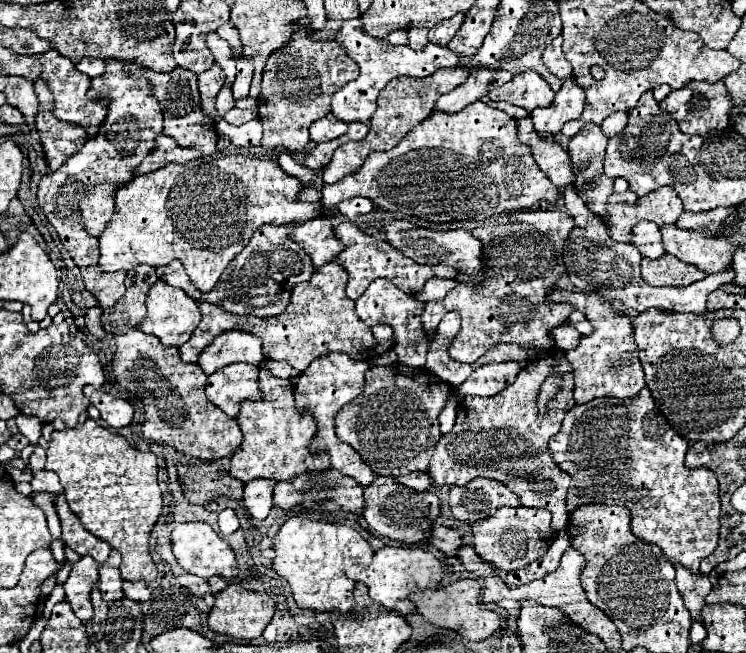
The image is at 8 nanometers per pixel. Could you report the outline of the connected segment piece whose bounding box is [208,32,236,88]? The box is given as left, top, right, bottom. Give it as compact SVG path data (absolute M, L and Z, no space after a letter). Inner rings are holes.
M216 32L214 34L208 34L208 46L216 58L216 64L222 66L222 70L226 72L226 82L224 86L232 86L234 82L234 76L236 76L236 62L230 58L230 46L226 40L222 40Z

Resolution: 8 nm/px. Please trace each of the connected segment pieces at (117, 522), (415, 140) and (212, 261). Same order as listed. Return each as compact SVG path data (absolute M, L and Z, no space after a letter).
M92 418L74 428L52 432L46 456L46 468L58 474L70 510L88 532L122 554L122 578L128 582L154 582L156 566L150 558L148 536L162 514L156 456L132 448L126 438L98 426Z
M474 102L458 114L436 112L418 126L414 126L402 142L390 152L374 152L366 158L364 166L350 176L344 176L336 184L324 184L322 204L334 208L342 200L366 196L380 210L400 212L402 216L420 218L426 222L458 222L458 220L484 220L496 214L496 208L502 212L530 208L536 202L556 202L556 186L538 170L534 158L530 158L530 148L518 142L516 120L506 112L486 106L484 102Z
M204 156L186 164L168 164L156 172L142 174L134 178L128 186L122 186L116 194L114 218L100 236L100 268L106 272L128 272L138 264L150 264L156 268L172 260L180 260L192 284L202 292L210 292L216 286L220 274L226 270L226 266L250 242L252 234L262 224L284 226L294 220L306 222L320 216L320 204L308 204L296 198L300 190L302 182L286 174L276 162L246 156Z

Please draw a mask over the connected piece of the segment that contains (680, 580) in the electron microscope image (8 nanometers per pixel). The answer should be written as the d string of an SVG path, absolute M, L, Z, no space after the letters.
M674 564L674 568L676 571L676 586L678 586L678 592L682 594L684 604L690 610L692 620L698 620L700 610L706 604L704 598L712 590L712 584L710 584L710 580L708 580L706 574L700 572L693 573L681 564Z

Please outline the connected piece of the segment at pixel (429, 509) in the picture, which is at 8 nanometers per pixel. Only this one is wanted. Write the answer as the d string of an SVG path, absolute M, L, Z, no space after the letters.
M378 476L370 486L364 488L364 518L368 526L394 542L420 544L428 542L434 520L440 516L440 498L434 492L416 492L398 484L390 476Z

